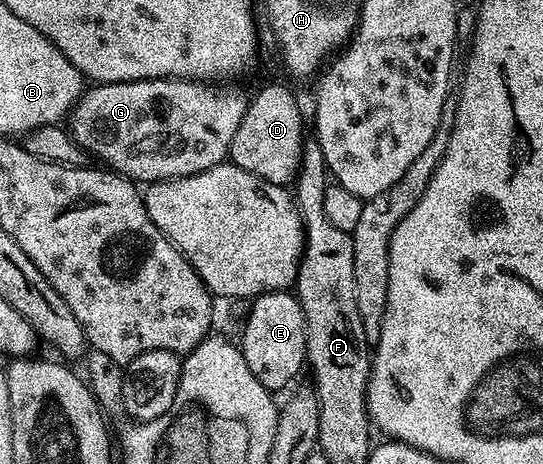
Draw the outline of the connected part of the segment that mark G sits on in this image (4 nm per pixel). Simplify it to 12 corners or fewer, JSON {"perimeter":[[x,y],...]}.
{"perimeter":[[172,78],[83,90],[68,132],[139,184],[229,156],[248,95]]}

